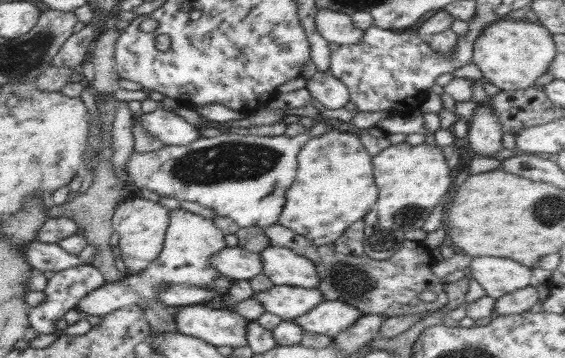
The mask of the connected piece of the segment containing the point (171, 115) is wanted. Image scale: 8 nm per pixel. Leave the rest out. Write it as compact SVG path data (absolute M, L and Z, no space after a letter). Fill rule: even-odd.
M163 106L153 112L142 113L138 122L164 145L187 146L201 138L199 128L188 124L176 110L166 110Z

